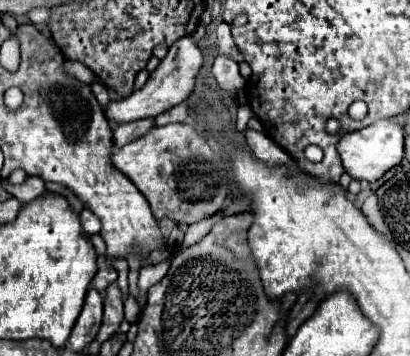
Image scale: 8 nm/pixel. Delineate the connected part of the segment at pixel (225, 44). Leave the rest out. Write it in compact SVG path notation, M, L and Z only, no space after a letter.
M220 23L218 29L216 29L216 33L218 33L220 53L222 53L222 55L228 55L228 57L230 57L232 61L236 61L236 63L242 63L244 57L242 57L242 53L236 49L236 43L234 43L234 39L232 39L232 35L230 35L230 27L228 27L226 23Z

